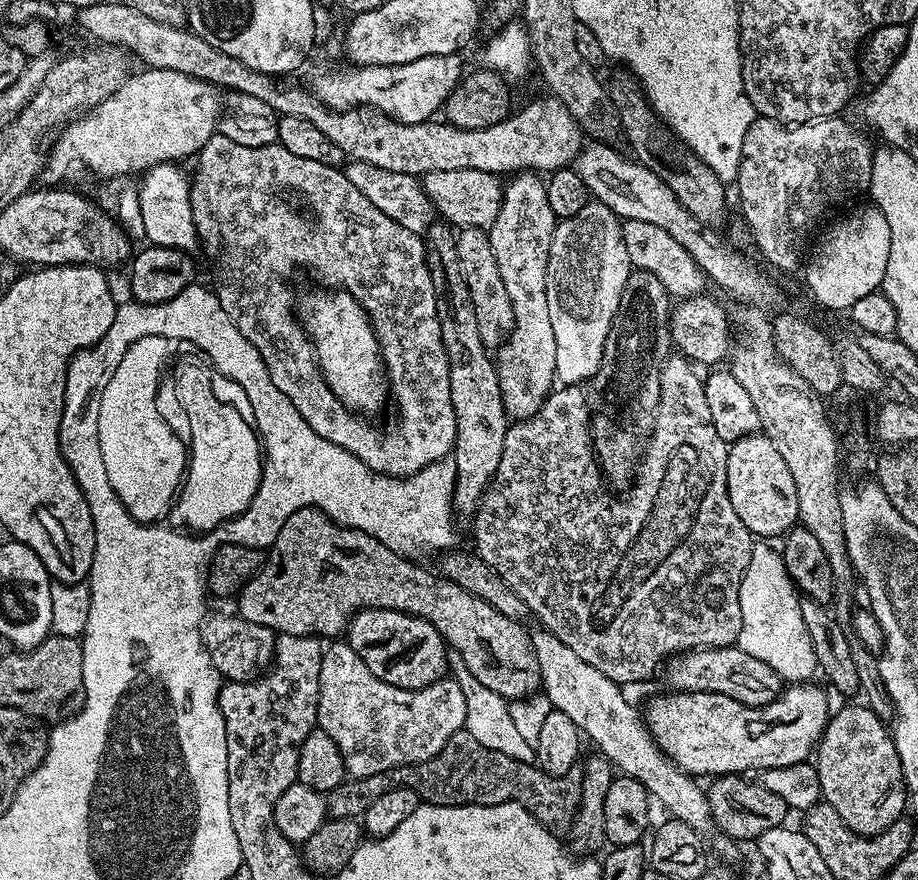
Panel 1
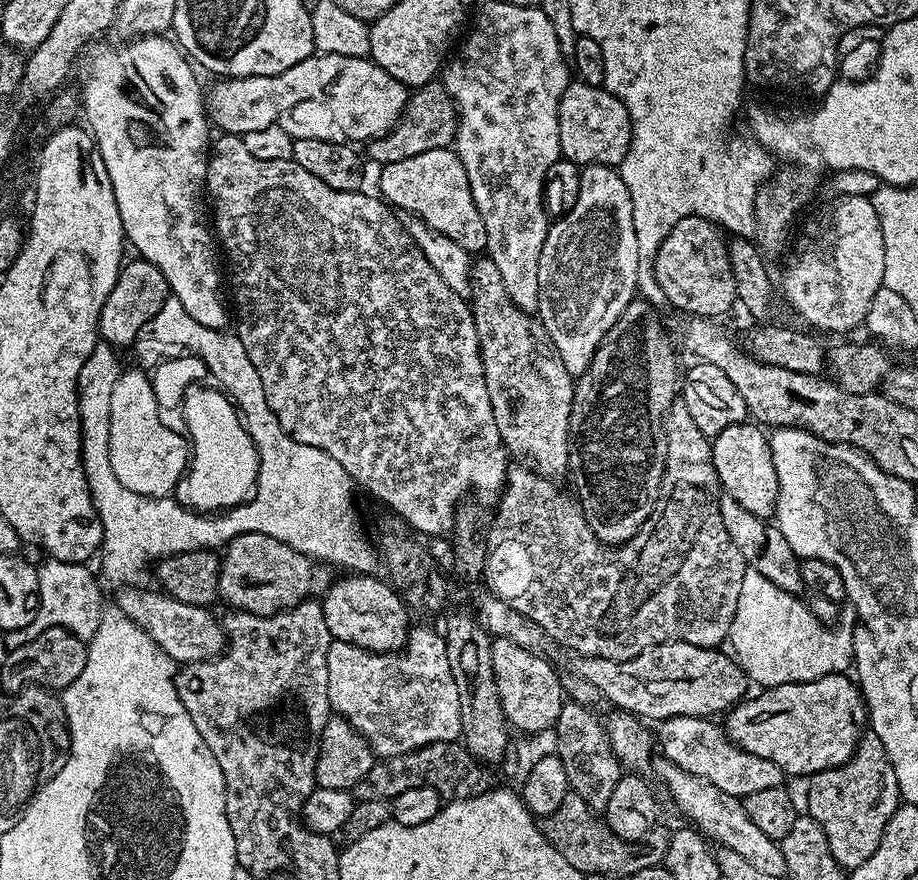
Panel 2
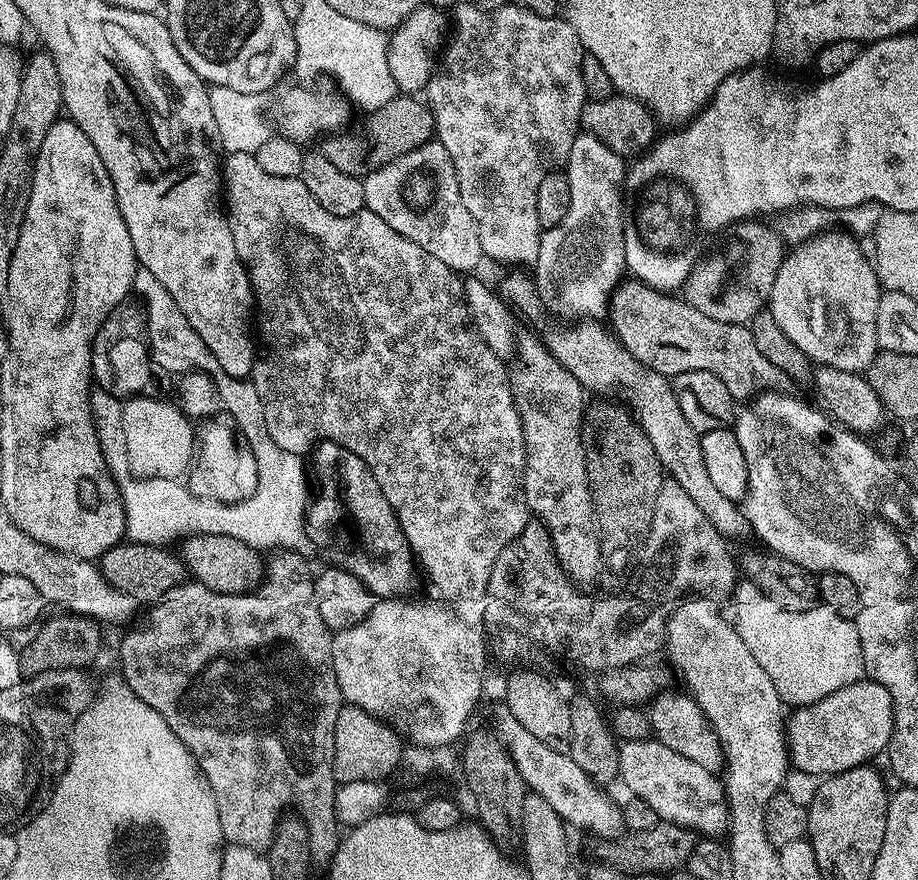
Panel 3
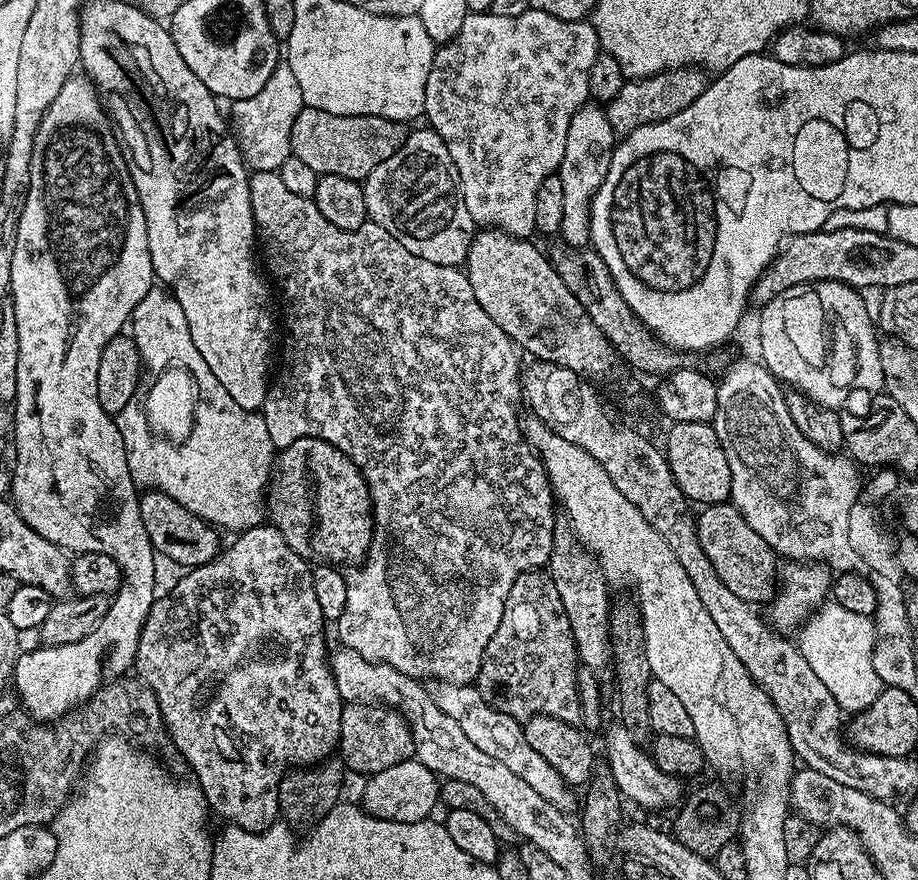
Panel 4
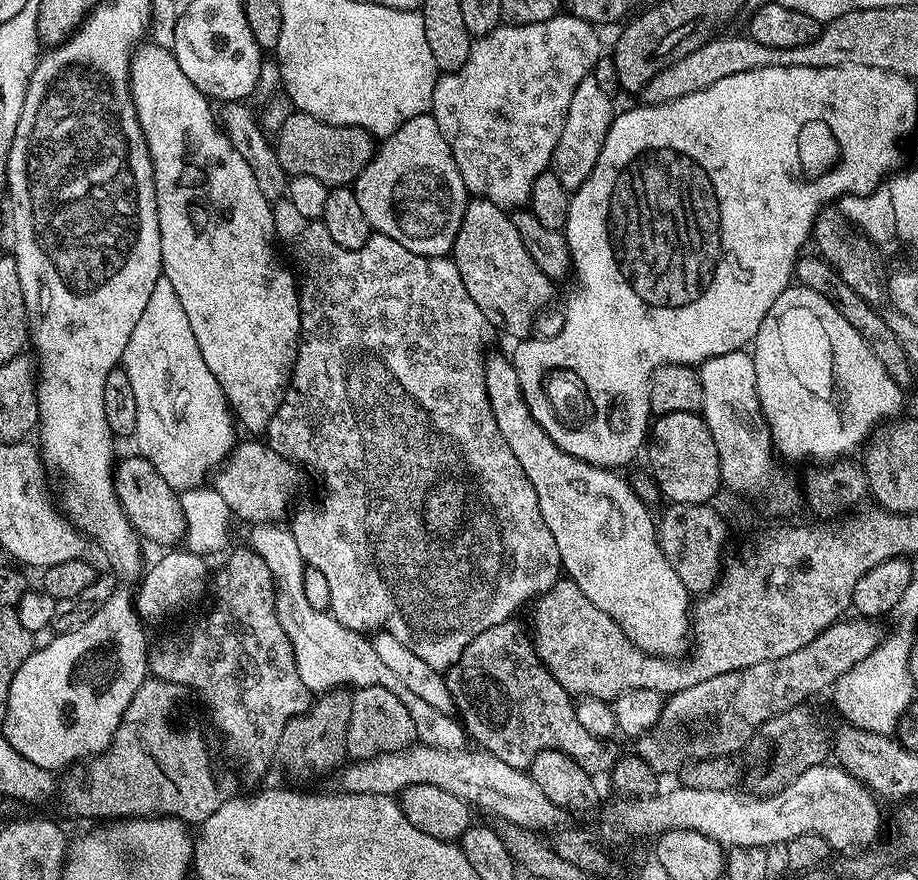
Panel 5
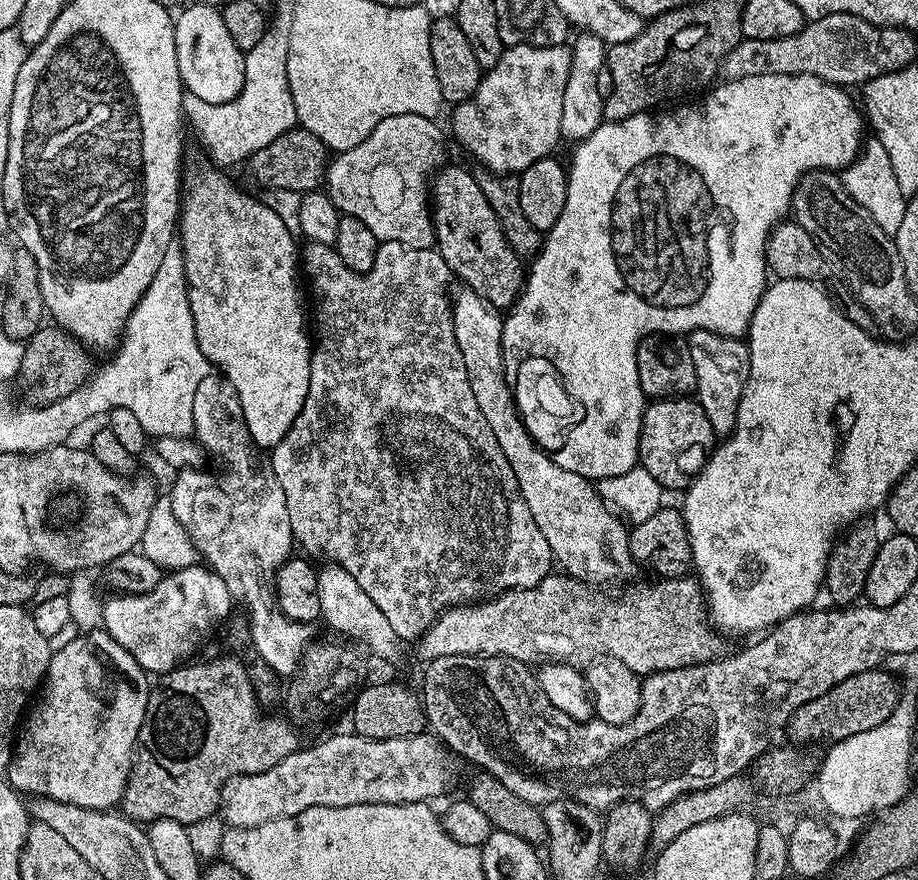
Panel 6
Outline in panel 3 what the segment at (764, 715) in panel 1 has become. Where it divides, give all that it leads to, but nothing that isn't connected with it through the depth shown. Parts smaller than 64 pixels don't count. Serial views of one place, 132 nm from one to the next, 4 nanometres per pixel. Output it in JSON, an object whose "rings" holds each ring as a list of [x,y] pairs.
{"rings":[[[862,679],[845,688],[834,690],[826,698],[815,700],[795,709],[792,717],[786,720],[786,739],[788,742],[788,759],[791,767],[808,776],[827,778],[837,776],[851,768],[867,765],[871,756],[885,751],[892,740],[892,723],[894,722],[894,706],[890,692],[886,686],[876,684],[873,680]]]}

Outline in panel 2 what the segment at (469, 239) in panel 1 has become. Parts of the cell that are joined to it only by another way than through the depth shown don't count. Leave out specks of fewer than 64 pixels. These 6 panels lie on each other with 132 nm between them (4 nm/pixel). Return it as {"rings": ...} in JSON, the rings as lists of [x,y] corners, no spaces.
{"rings":[[[476,258],[472,261],[470,307],[474,326],[478,330],[486,394],[490,394],[494,422],[498,422],[498,434],[505,448],[513,457],[521,456],[524,459],[521,461],[527,462],[541,476],[557,478],[565,475],[568,472],[568,423],[572,413],[572,399],[576,393],[574,377],[566,370],[566,366],[562,366],[562,358],[539,319],[522,312],[510,294],[506,294],[506,282],[502,282],[502,273],[490,258]]]}

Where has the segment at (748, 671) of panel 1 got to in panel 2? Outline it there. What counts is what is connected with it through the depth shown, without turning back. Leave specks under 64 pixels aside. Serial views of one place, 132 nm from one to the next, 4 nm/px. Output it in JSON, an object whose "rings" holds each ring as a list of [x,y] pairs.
{"rings":[[[671,640],[650,646],[632,659],[583,657],[579,673],[600,690],[603,699],[621,711],[653,722],[668,717],[715,717],[738,704],[750,688],[748,676],[729,653],[718,648],[694,646]]]}

